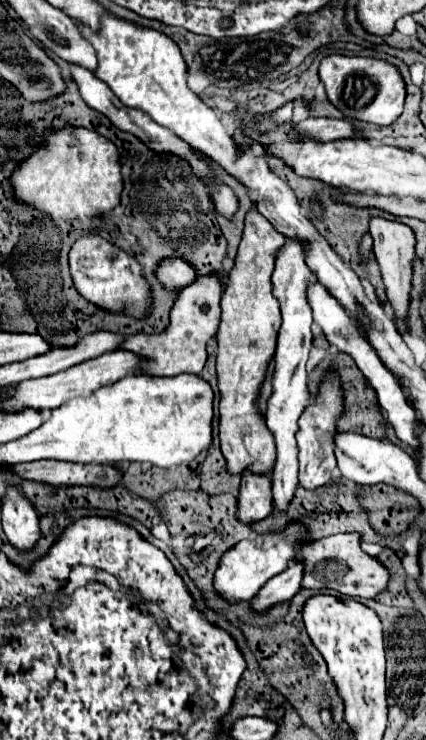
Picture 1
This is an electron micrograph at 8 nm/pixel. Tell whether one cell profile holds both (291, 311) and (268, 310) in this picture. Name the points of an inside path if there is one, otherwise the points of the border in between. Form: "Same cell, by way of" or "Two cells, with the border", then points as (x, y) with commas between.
Two cells, with the border (274, 357), (277, 336), (282, 324), (282, 316), (279, 301), (275, 298), (273, 292), (272, 275), (277, 252), (286, 242), (286, 239)

